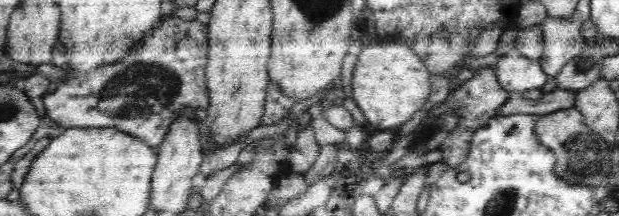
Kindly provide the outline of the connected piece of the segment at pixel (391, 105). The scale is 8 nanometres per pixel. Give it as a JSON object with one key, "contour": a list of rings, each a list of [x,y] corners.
{"contour":[[[383,41],[381,45],[373,43],[365,47],[358,55],[357,64],[353,71],[352,95],[358,108],[364,113],[366,122],[376,127],[378,131],[396,128],[402,123],[408,122],[415,112],[418,112],[428,100],[432,74],[426,68],[421,57],[415,55],[409,45],[399,41]]]}

